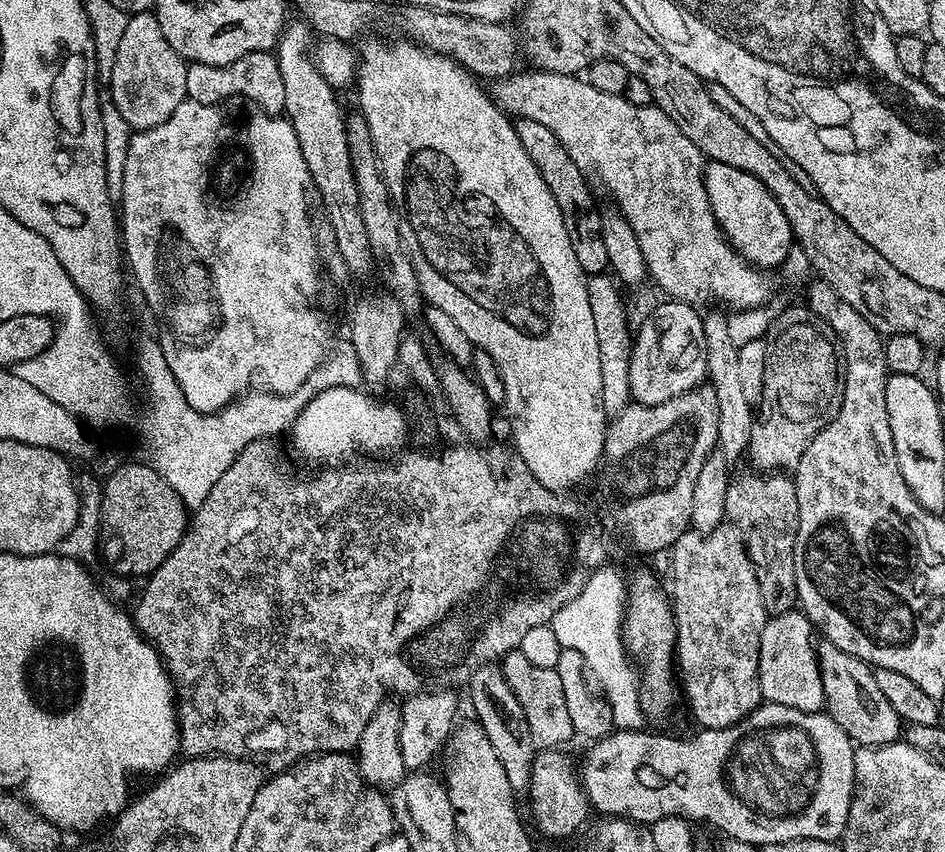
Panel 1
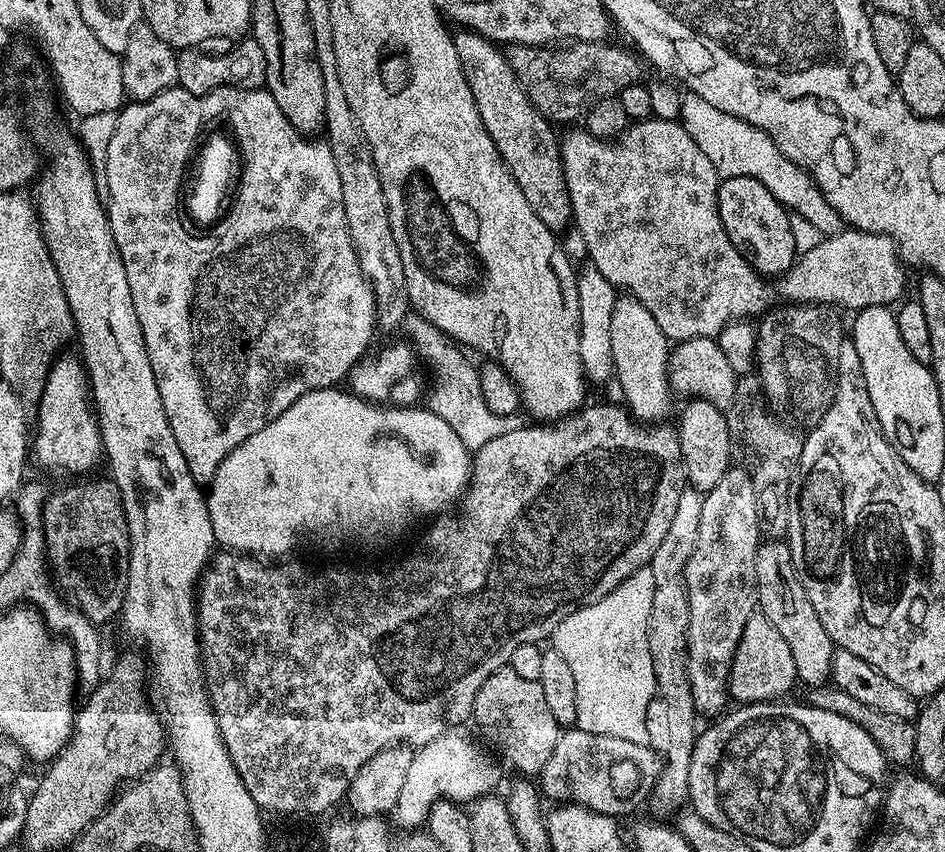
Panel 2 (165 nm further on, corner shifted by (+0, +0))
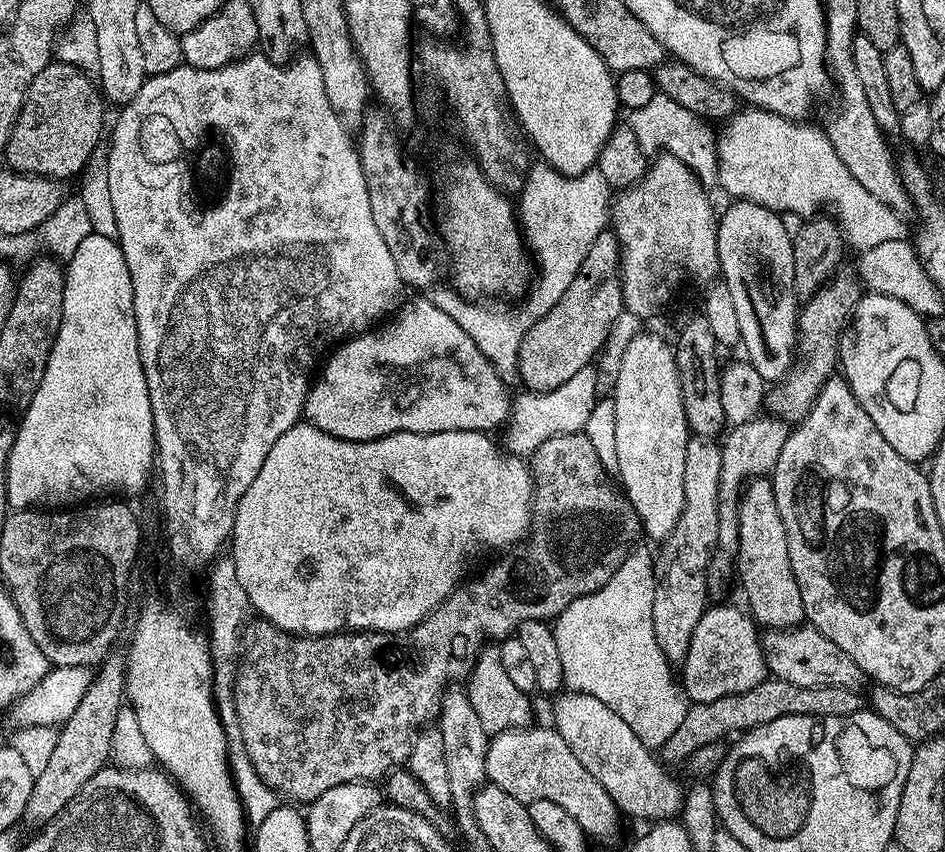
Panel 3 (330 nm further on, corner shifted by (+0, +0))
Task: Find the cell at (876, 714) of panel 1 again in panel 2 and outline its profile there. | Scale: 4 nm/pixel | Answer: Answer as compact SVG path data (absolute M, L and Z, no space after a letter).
M784 542L772 543L776 544L761 543L756 551L754 578L758 612L769 620L770 626L777 628L778 633L782 634L790 646L797 681L801 685L804 683L804 686L827 685L832 674L832 639L830 634L826 634L826 626L818 622L818 614L814 614L810 598L806 598L806 590L792 565L791 548Z

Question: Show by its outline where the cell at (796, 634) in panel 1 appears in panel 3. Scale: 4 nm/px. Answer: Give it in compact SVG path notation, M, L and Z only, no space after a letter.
M709 605L695 624L687 648L687 658L682 661L681 668L683 691L693 703L712 702L727 694L754 689L768 676L763 643L756 622L747 611L740 611L736 606Z

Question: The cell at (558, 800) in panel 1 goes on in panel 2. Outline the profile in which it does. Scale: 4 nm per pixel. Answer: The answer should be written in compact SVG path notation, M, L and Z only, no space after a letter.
M574 726L561 733L538 784L541 793L553 803L580 804L604 816L621 818L649 799L662 764L663 760L647 744L591 734Z

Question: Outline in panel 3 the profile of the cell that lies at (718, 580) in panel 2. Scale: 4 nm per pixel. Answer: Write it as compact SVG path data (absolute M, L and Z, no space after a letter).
M761 414L753 418L750 422L742 422L741 424L733 424L727 429L726 435L722 440L720 453L722 454L722 474L720 475L720 505L718 506L718 514L720 521L718 522L718 538L716 539L716 547L708 562L708 590L709 593L716 594L720 592L728 584L728 579L733 579L734 565L738 560L740 550L740 523L738 516L740 514L740 493L745 483L753 478L764 478L772 471L772 467L778 462L778 458L782 454L782 446L786 446L786 438L790 431L788 421L780 419L779 416L771 414Z

